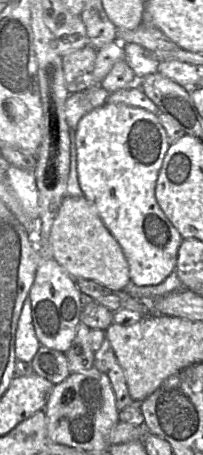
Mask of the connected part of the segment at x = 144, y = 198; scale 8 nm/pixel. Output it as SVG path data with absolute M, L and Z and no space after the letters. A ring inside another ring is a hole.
M106 103L82 117L75 144L80 188L122 248L132 284L160 284L175 272L183 238L155 197L159 171L170 146L157 116L142 108Z

